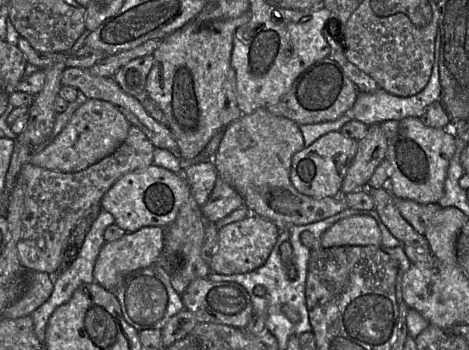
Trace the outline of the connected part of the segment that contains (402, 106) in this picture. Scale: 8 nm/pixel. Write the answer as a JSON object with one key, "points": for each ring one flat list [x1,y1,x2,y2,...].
{"points":[[442,47,439,48,440,56,438,61,434,61,434,66,430,80,426,87,419,93,413,96,397,96,390,94,382,89,377,89,374,92,358,91,356,101,349,113,353,120,358,120,367,126,373,124,380,124,385,121,397,120,401,121,407,117,421,118,430,104,435,101,441,101,442,86,440,82,440,59,441,59]]}

